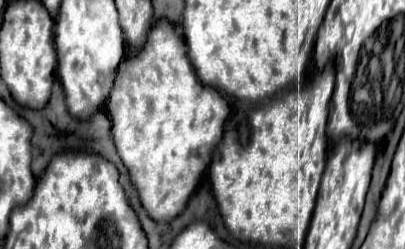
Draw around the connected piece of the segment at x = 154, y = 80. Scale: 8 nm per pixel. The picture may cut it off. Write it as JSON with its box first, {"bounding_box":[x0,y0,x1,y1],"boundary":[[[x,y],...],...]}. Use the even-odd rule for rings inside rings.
{"bounding_box":[106,20,230,222],"boundary":[[[162,20],[154,24],[144,48],[120,64],[106,110],[112,122],[112,136],[118,148],[118,156],[128,168],[142,208],[154,222],[174,220],[186,208],[188,198],[200,184],[200,178],[212,160],[216,144],[222,140],[230,106],[226,98],[220,96],[214,88],[202,86],[198,82],[196,72],[186,56],[186,44],[170,22]]]}

